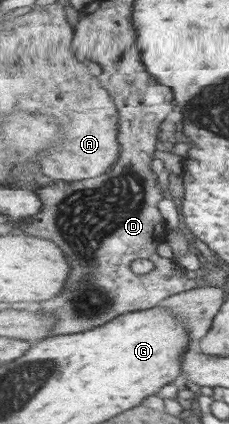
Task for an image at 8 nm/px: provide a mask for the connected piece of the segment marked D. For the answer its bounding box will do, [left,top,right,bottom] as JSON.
[27,160,199,336]

